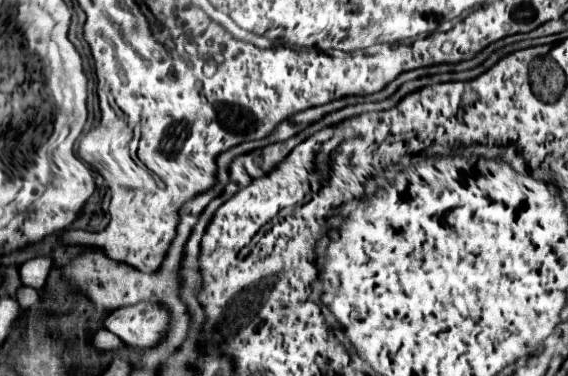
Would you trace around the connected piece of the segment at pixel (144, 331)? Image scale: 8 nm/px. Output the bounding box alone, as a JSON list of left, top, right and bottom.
[103,304,167,348]

